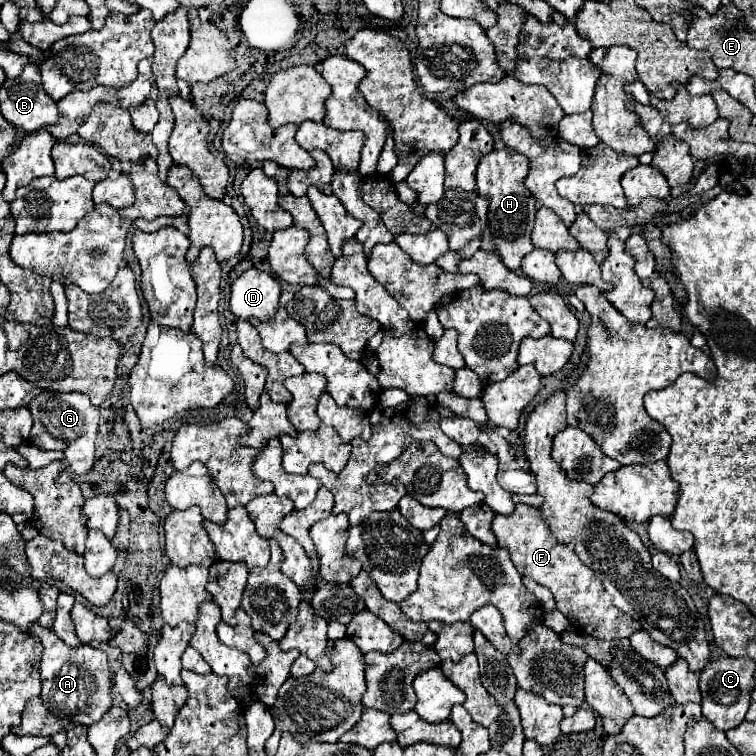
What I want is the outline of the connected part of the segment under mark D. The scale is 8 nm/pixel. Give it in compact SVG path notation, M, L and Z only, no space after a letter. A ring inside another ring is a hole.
M251 268L231 284L229 308L237 318L269 322L279 308L281 284L267 272Z

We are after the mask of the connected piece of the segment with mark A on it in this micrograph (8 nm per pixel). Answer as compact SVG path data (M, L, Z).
M37 622L29 628L35 636L41 638L43 644L43 658L41 658L41 700L49 708L51 714L57 718L75 720L81 726L95 724L113 704L113 682L111 670L107 664L107 654L99 648L81 644L79 648L67 648L63 640L57 640L51 628L43 628Z

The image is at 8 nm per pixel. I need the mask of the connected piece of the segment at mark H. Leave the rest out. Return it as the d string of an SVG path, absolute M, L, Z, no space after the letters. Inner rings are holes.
M497 142L493 152L483 156L483 160L477 166L477 192L485 198L489 198L489 228L493 232L493 242L497 248L497 254L501 256L503 264L517 272L521 270L521 260L533 250L531 242L531 230L535 222L535 198L531 198L531 192L525 188L523 180L529 170L529 160L507 148L503 142Z

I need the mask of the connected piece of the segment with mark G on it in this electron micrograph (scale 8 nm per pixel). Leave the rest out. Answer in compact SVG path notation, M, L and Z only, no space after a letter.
M43 390L35 400L29 404L33 416L33 430L31 430L31 444L41 450L63 450L69 468L75 474L85 474L95 464L95 438L97 438L97 424L99 424L99 408L89 402L89 396L83 392L47 392Z

